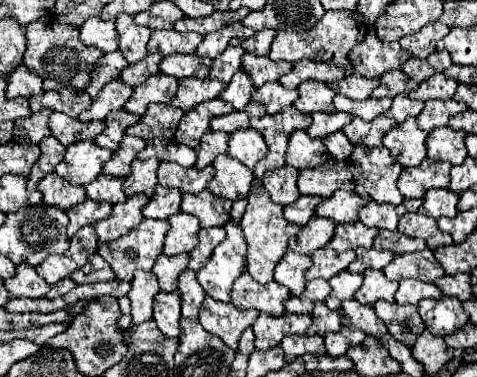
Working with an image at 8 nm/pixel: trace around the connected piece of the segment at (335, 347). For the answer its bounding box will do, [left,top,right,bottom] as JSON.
[325,328,365,356]

